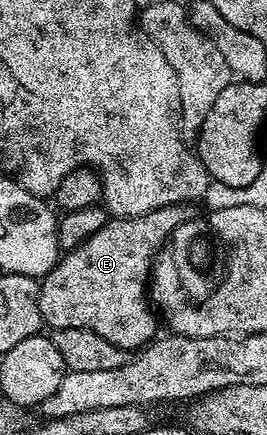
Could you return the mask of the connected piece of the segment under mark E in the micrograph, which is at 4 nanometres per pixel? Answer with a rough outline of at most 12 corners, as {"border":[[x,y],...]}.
{"border":[[175,203],[109,218],[40,283],[49,328],[135,352],[157,338],[156,256]]}

